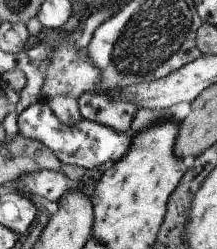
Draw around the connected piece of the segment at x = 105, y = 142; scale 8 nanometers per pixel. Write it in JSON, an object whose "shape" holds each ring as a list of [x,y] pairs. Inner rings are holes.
{"shape":[[[37,101],[31,105],[28,105],[19,115],[16,117],[16,124],[18,127],[18,134],[23,135],[26,139],[33,139],[33,141],[39,141],[41,145],[45,145],[49,151],[53,151],[53,154],[59,159],[62,164],[73,164],[80,166],[84,169],[95,169],[95,167],[106,166],[119,161],[129,145],[131,145],[131,133],[117,133],[115,129],[111,127],[105,127],[105,125],[99,125],[87,119],[81,118],[77,125],[63,125],[51,113],[51,109],[45,101]]]}

